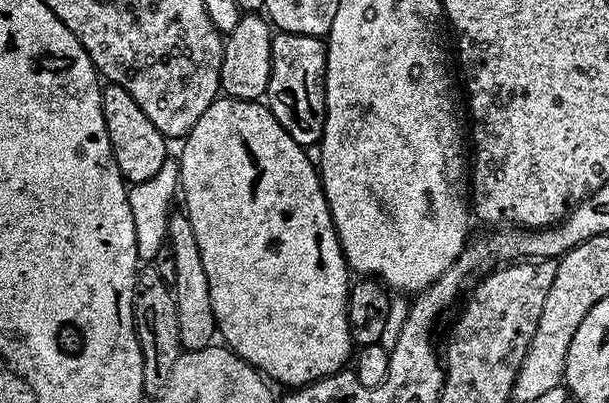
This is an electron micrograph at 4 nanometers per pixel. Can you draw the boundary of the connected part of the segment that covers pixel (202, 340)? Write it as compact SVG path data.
M170 213L167 248L175 260L175 280L171 285L173 294L177 297L181 349L182 351L202 350L214 341L217 334L217 321L215 312L211 308L211 288L207 284L207 272L203 269L203 256L199 256L199 244L195 241L195 228L191 228L188 214Z

